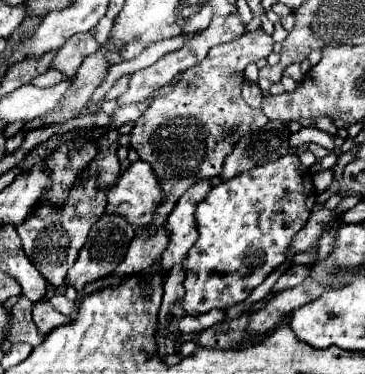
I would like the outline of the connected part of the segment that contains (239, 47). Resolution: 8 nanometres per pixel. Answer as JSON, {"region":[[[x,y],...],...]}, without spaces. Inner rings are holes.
{"region":[[[247,31],[231,43],[213,47],[207,57],[195,67],[187,69],[169,95],[157,97],[151,107],[135,121],[131,131],[131,147],[147,161],[161,179],[165,203],[155,211],[153,229],[167,221],[177,199],[199,179],[221,173],[225,157],[233,153],[235,143],[249,131],[261,129],[269,119],[261,109],[249,107],[241,97],[243,69],[257,59],[268,57],[273,51],[271,35],[261,31]],[[209,129],[209,135],[203,135]]]}

